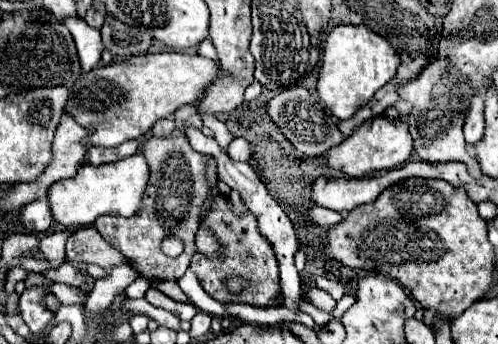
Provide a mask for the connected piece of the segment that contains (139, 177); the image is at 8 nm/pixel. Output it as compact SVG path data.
M141 153L125 157L115 163L91 165L83 163L73 179L61 179L49 187L49 209L53 211L53 221L63 227L87 227L93 225L101 215L121 215L131 217L141 207L141 197L149 181L149 167Z

